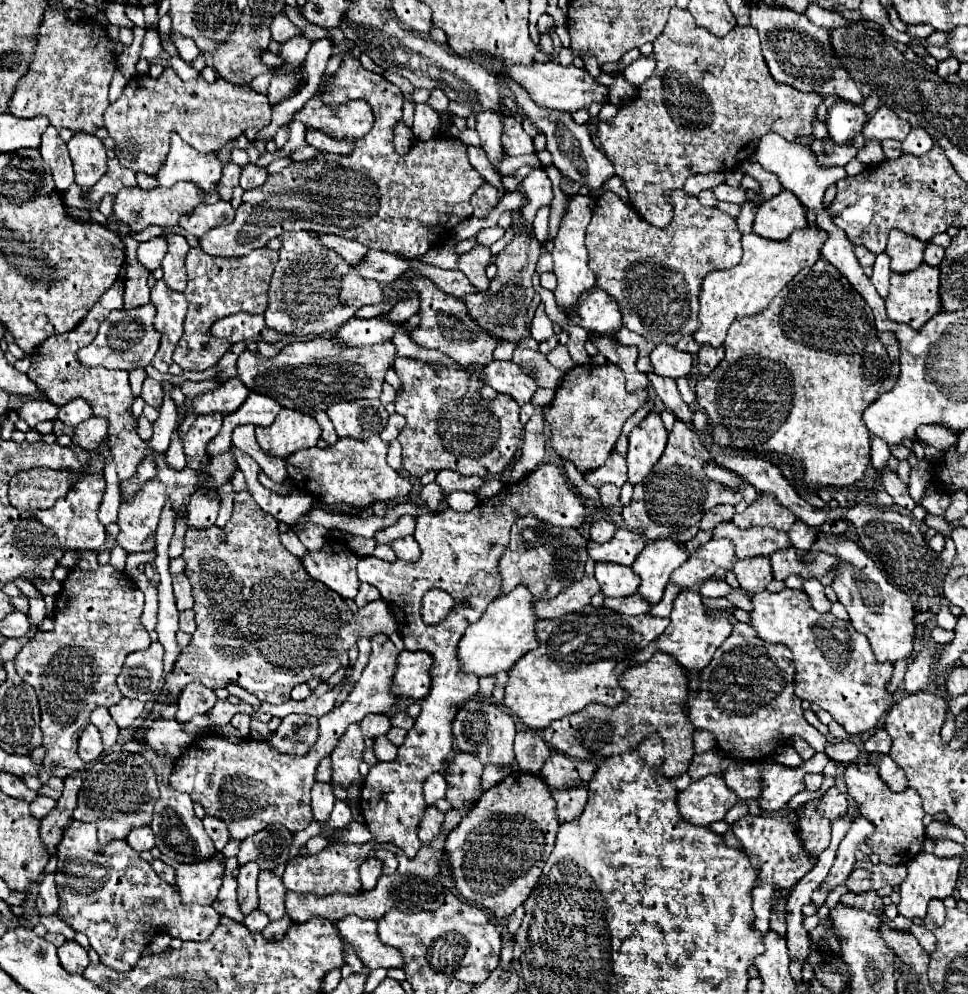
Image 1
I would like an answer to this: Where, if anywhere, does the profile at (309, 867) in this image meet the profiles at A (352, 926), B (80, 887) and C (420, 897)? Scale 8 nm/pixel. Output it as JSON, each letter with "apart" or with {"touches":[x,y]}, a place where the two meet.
{"A":"apart","B":"apart","C":{"touches":[325,896]}}

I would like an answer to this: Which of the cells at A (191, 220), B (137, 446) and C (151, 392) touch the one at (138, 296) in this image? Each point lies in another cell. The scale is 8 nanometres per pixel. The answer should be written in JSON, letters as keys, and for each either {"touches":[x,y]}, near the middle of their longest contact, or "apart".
{"A":"apart","B":{"touches":[123,294]},"C":"apart"}

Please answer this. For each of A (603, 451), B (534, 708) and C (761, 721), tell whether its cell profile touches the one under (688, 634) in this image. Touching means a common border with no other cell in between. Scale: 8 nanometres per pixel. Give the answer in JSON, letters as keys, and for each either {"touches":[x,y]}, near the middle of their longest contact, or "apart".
{"A":"apart","B":{"touches":[652,640]},"C":{"touches":[711,658]}}

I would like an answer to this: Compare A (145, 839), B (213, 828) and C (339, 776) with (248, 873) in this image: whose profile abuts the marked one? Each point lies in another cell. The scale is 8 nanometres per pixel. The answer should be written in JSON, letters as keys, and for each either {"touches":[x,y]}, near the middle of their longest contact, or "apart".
{"A":"apart","B":"apart","C":"apart"}

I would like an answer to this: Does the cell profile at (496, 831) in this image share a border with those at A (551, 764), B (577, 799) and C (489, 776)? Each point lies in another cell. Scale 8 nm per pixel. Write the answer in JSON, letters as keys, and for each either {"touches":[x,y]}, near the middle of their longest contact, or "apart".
{"A":{"touches":[544,782]},"B":{"touches":[555,805]},"C":{"touches":[494,785]}}

